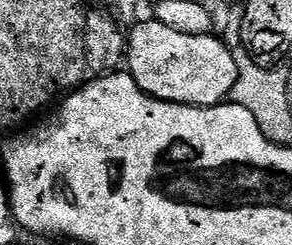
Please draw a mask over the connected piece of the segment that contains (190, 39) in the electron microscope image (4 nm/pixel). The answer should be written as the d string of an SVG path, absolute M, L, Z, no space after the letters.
M152 19L140 21L138 20L138 25L133 30L130 28L127 33L127 71L133 76L135 83L139 83L144 93L160 101L198 107L220 105L228 98L237 82L237 60L234 59L230 46L225 46L217 35L187 35Z

